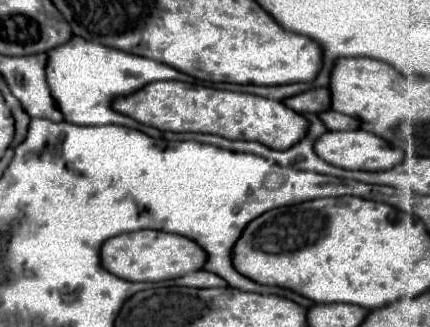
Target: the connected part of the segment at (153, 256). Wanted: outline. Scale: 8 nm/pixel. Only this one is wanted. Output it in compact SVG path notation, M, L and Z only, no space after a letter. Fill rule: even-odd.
M154 229L124 233L124 235L108 239L102 245L102 265L110 273L114 273L126 281L178 279L182 275L204 269L204 261L208 261L208 255L196 241L176 235L176 233L154 231Z

